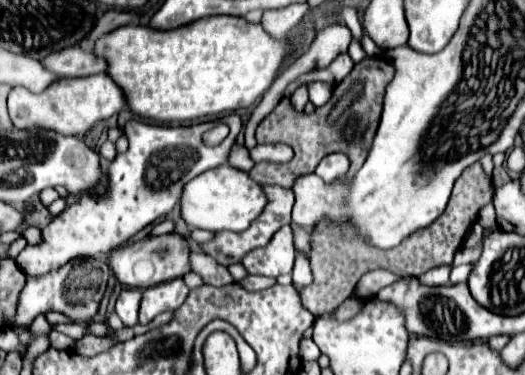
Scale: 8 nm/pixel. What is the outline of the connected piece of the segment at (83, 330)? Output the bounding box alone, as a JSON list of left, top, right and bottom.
[55,322,91,340]

